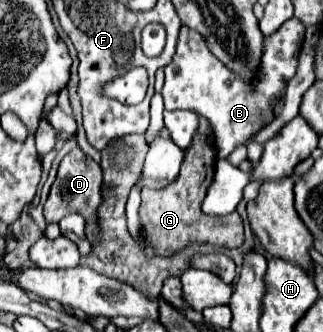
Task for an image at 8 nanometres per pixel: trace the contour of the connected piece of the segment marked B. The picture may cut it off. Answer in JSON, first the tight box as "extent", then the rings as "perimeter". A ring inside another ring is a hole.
{"extent":[162,17,304,157],"perimeter":[[[292,17],[286,21],[274,35],[264,39],[264,57],[260,65],[260,79],[250,85],[240,77],[232,75],[208,49],[200,33],[182,27],[178,47],[172,63],[164,69],[165,81],[162,88],[164,108],[168,111],[191,110],[204,115],[214,129],[218,157],[226,157],[236,145],[244,143],[258,129],[268,125],[274,119],[270,109],[270,99],[274,95],[284,95],[286,81],[296,73],[298,65],[298,41],[304,35],[302,23]]]}

